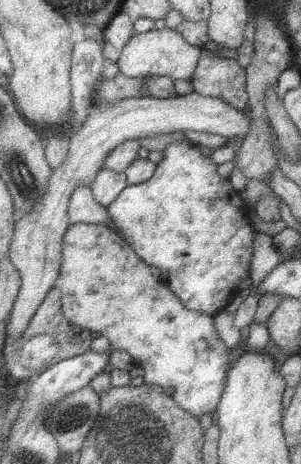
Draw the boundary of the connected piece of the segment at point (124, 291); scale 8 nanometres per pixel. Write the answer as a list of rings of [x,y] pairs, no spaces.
[[[73,223],[69,225],[61,245],[61,273],[57,287],[61,289],[61,311],[71,325],[91,331],[95,337],[105,337],[111,351],[125,351],[135,363],[143,363],[145,385],[173,389],[175,403],[191,413],[195,419],[217,411],[221,401],[227,371],[229,371],[229,349],[221,343],[215,331],[215,321],[209,315],[189,311],[183,307],[179,297],[171,291],[171,281],[157,269],[139,259],[133,247],[121,233],[115,233],[107,225]]]

